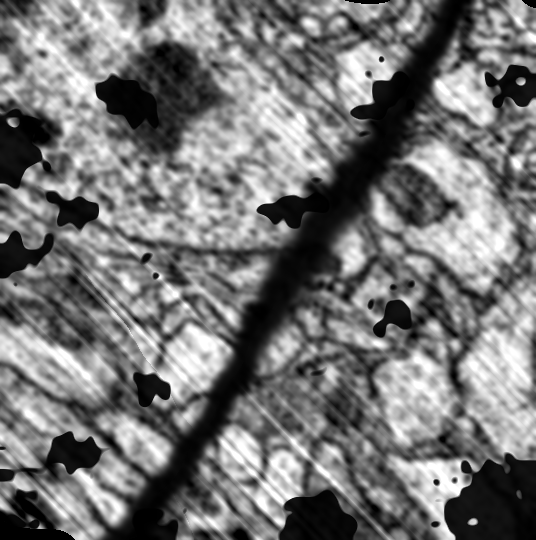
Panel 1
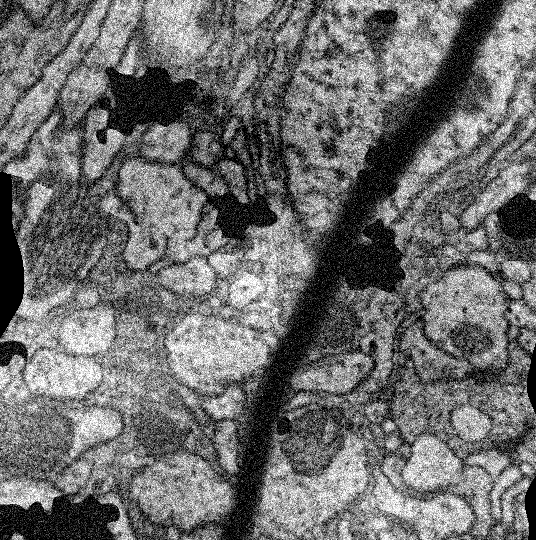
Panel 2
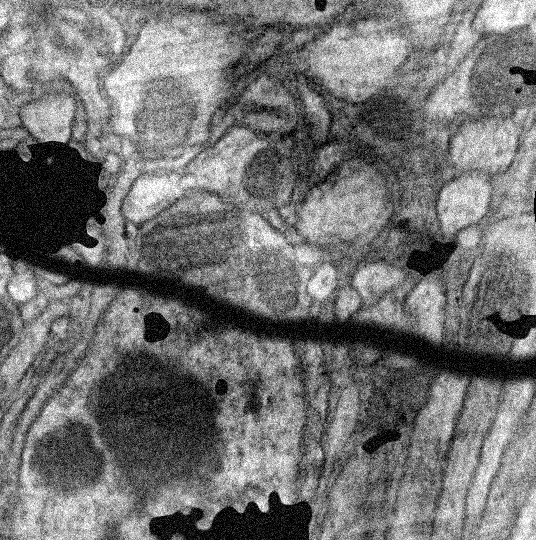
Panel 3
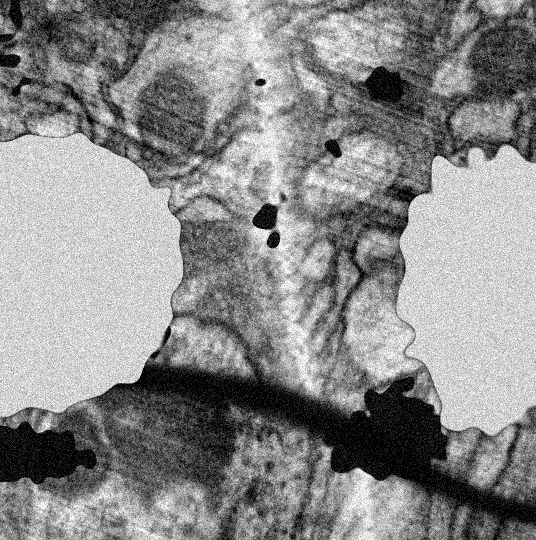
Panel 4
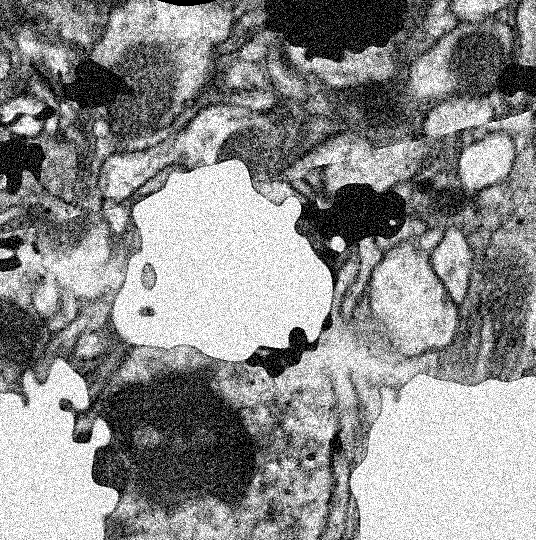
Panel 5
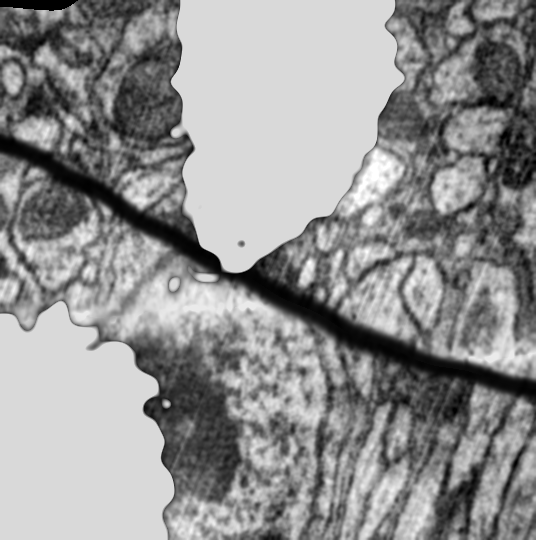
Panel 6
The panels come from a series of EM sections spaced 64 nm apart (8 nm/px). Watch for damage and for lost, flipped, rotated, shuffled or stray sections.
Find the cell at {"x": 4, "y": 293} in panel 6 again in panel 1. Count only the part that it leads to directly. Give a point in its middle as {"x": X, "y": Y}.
{"x": 338, "y": 26}

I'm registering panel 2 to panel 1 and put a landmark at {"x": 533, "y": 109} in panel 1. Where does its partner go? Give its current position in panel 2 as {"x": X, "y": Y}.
{"x": 433, "y": 528}

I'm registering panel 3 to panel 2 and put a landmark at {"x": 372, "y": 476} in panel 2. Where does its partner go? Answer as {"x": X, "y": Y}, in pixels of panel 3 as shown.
{"x": 101, "y": 95}

